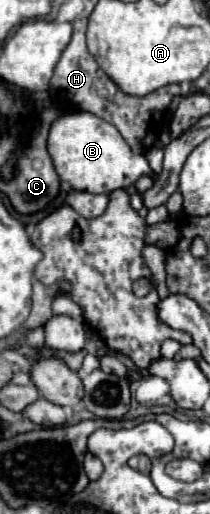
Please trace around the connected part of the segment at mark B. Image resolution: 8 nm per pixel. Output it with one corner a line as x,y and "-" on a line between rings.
84,111
60,115
52,123
48,153
60,179
70,183
76,191
112,193
116,189
132,189
140,175
152,175
156,179
156,173
150,169
144,155
134,155
112,123

